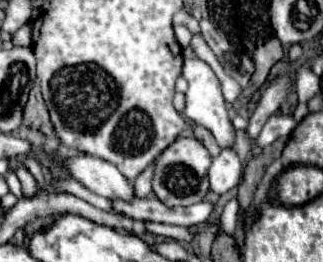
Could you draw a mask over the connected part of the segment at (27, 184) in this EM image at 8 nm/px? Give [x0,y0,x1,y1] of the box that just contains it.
[16,166,36,198]

